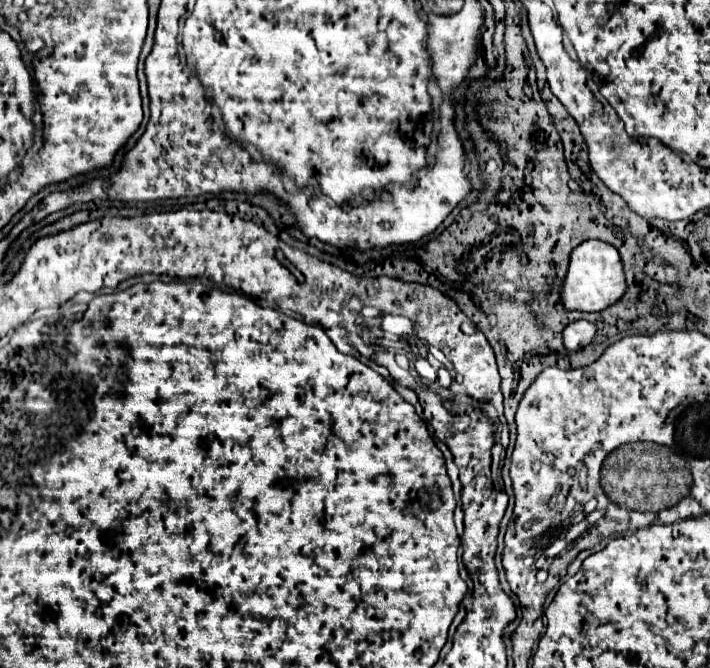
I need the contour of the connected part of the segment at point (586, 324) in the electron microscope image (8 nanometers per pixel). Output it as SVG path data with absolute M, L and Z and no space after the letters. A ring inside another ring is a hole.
M574 321L564 329L564 347L568 351L582 351L592 343L596 335L596 327L590 321Z

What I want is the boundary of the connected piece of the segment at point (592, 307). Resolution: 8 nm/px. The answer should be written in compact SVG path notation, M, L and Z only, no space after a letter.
M584 241L570 253L570 265L560 289L560 301L568 311L596 313L616 303L624 295L624 289L626 281L618 249L604 241Z

